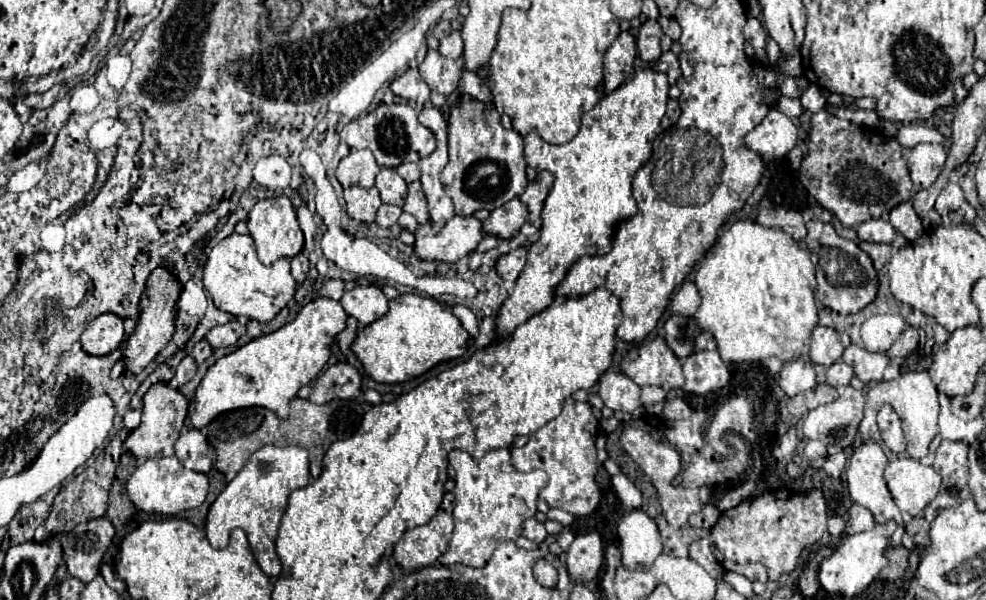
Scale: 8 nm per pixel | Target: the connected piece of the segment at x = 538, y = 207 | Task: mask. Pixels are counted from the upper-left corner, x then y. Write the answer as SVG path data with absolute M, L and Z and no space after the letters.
M539 172L537 178L533 182L529 182L525 192L519 196L519 200L529 210L527 222L535 228L541 228L541 210L543 210L543 202L547 198L551 186L553 186L553 174L551 172Z

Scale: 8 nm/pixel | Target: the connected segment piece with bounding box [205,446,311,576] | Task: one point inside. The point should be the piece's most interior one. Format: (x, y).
(255, 500)

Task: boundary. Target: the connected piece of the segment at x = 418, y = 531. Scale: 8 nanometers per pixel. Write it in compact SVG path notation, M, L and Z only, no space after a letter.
M439 510L427 524L407 530L395 544L393 558L405 570L419 570L435 564L447 550L453 532L453 516Z

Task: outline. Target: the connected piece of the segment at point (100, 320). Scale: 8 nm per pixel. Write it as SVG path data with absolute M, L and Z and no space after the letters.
M101 314L91 320L81 334L81 346L87 354L105 356L121 346L125 338L123 320L115 314Z

